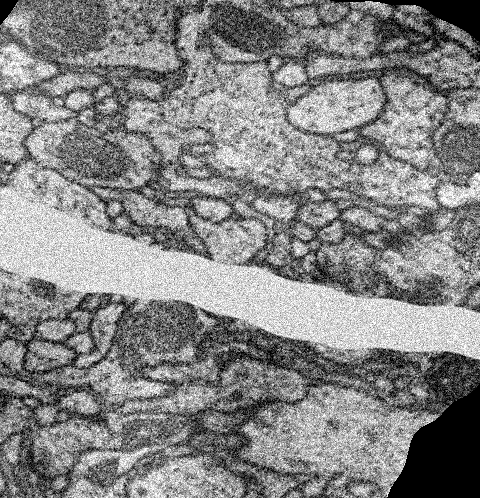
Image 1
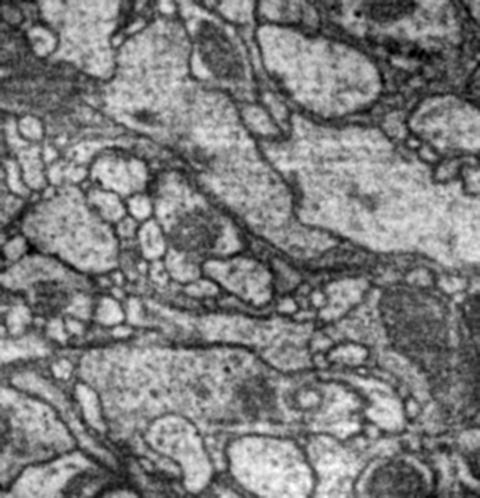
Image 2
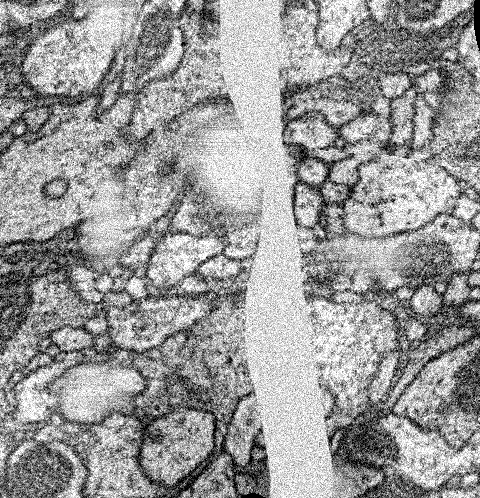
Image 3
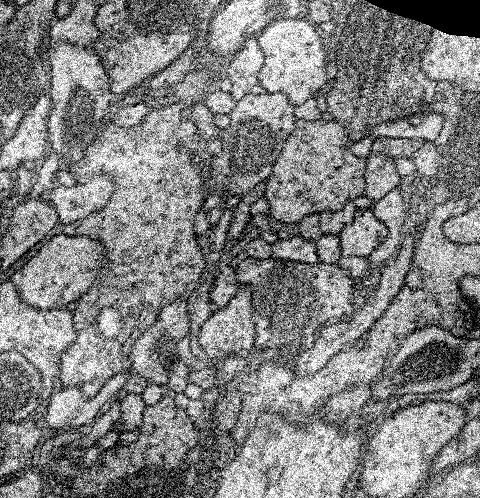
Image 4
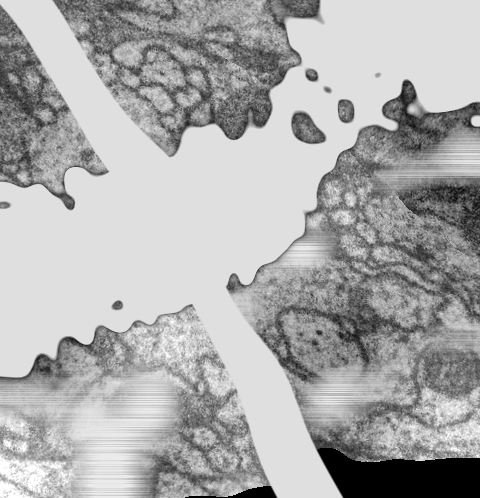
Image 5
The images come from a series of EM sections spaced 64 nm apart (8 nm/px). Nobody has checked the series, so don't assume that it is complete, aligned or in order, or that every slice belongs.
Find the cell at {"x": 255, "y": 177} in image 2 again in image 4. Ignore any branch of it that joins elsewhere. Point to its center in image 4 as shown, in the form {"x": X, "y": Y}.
{"x": 438, "y": 299}

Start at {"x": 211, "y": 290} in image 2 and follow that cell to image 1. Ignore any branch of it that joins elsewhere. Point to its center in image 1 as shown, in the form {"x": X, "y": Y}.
{"x": 219, "y": 209}

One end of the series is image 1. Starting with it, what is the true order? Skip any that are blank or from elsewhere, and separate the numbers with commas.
1, 5, 4, 3, 2

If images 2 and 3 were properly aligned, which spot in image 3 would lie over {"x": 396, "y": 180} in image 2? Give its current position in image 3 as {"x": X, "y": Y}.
{"x": 35, "y": 165}

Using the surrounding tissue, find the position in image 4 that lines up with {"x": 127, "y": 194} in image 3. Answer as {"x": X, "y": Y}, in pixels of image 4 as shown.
{"x": 282, "y": 397}

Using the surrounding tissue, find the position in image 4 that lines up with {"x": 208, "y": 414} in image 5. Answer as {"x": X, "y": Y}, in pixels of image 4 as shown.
{"x": 45, "y": 186}

